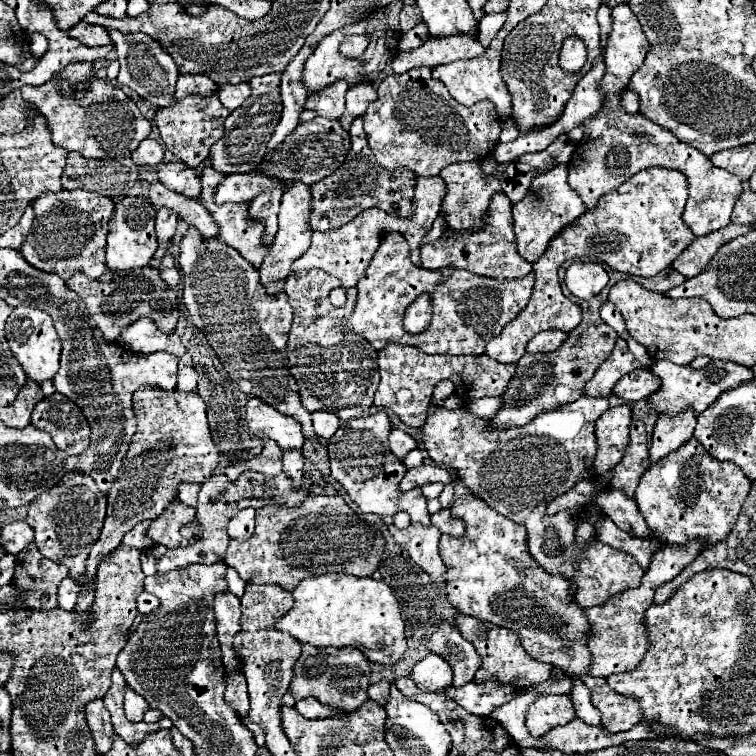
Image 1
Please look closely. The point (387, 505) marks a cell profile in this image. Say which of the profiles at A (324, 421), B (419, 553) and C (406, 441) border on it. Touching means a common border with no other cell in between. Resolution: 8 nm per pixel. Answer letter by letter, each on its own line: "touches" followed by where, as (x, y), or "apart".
A: touches (333, 433)
B: touches (420, 524)
C: touches (390, 448)

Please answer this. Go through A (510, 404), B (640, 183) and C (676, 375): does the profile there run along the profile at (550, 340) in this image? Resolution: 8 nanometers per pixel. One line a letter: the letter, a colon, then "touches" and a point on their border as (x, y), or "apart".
A: touches (548, 351)
B: touches (545, 330)
C: apart

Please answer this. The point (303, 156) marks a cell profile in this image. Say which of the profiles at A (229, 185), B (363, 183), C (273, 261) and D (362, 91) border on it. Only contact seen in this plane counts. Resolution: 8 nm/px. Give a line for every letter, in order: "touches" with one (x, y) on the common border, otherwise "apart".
A: touches (268, 176)
B: touches (342, 162)
C: touches (300, 182)
D: touches (342, 125)

